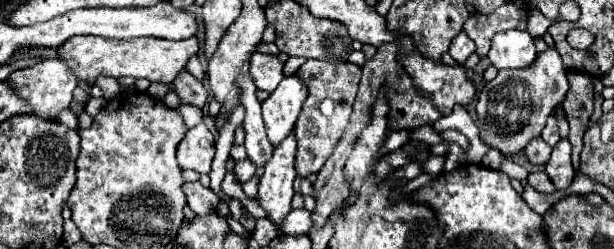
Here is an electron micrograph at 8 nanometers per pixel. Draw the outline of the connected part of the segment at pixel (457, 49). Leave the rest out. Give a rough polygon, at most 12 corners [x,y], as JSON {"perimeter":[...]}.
{"perimeter":[[460,33],[450,45],[450,55],[462,65],[476,49],[474,41]]}

